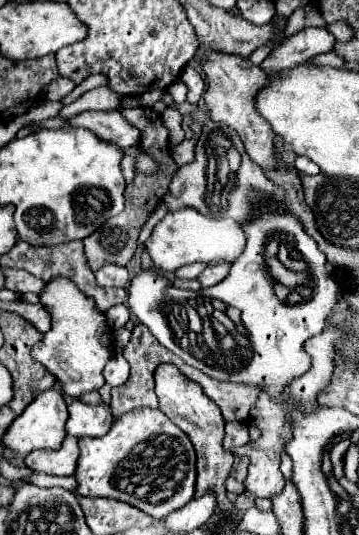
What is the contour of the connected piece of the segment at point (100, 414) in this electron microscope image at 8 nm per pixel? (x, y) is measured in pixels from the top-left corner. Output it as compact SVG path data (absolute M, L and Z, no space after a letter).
M73 400L69 404L69 420L65 426L67 436L73 438L83 438L83 436L103 436L109 426L113 424L113 416L111 416L111 408L105 404L99 406L89 406L81 400Z

